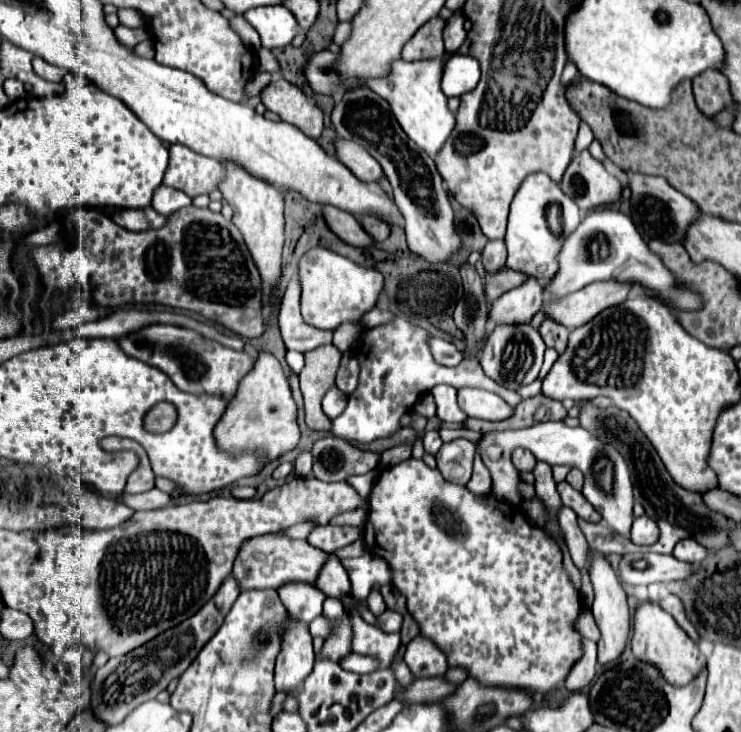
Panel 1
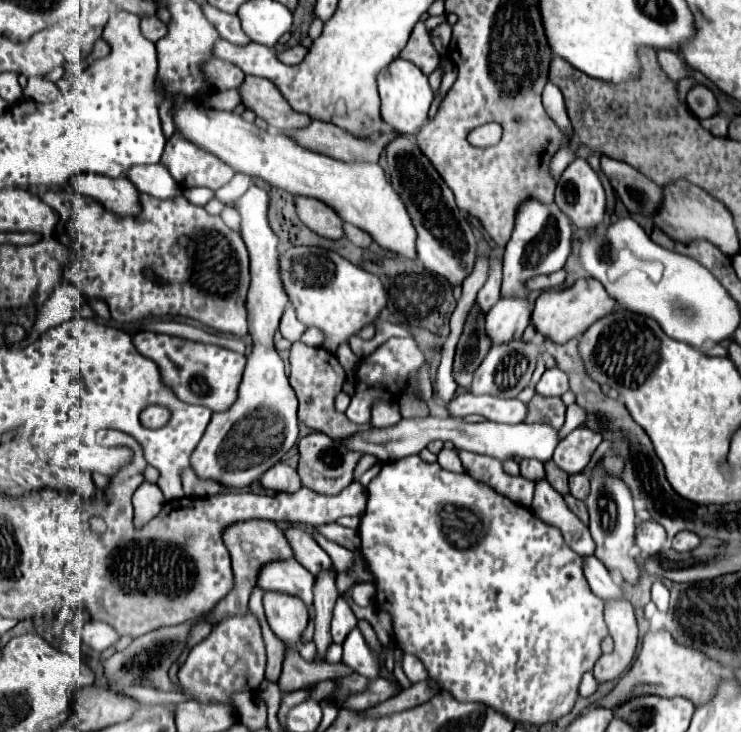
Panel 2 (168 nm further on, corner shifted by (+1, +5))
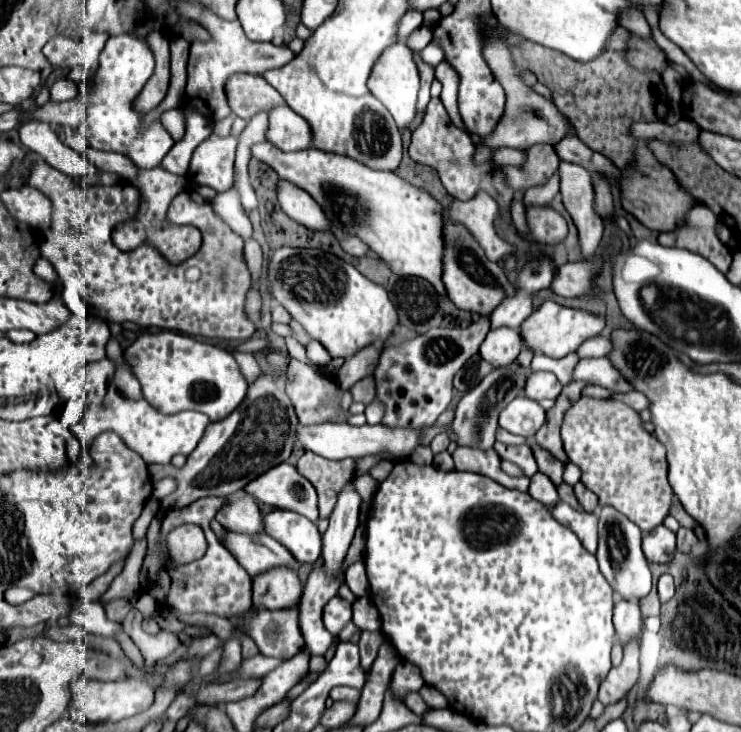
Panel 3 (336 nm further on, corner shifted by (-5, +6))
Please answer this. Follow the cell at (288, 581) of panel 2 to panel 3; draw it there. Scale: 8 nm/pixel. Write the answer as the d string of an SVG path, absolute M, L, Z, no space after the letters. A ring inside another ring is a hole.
M226 533L224 545L252 577L276 567L290 567L294 571L300 569L300 563L294 559L294 555L270 535L240 537L236 533Z

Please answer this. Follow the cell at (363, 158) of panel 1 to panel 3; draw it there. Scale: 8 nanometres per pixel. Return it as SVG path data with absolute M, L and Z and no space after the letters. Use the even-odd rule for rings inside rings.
M280 107L270 113L268 141L276 143L276 147L284 151L300 151L314 145L308 121L296 115L290 107Z

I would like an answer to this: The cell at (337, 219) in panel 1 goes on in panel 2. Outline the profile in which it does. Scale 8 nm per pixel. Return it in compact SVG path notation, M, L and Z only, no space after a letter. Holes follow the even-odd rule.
M294 196L294 202L296 202L298 218L312 232L330 240L342 238L342 220L334 210L330 210L330 206L306 196Z

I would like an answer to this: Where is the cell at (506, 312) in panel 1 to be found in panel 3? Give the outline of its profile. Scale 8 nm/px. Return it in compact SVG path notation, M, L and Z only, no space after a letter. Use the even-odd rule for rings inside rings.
M496 327L496 329L490 329L484 343L480 345L480 355L488 363L492 363L492 367L496 367L496 365L506 365L508 361L514 361L522 351L522 347L524 347L524 339L520 335L520 329Z

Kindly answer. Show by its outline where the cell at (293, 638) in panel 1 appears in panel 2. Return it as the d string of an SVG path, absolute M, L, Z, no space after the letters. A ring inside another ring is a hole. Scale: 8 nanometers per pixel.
M264 592L264 610L274 634L288 646L300 644L300 636L308 626L308 610L290 594Z

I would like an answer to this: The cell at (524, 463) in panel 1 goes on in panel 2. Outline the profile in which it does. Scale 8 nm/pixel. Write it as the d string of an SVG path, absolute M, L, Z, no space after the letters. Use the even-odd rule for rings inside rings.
M524 458L520 462L520 474L524 478L532 478L532 482L538 482L538 478L544 478L544 464L538 462L538 460L534 460L534 458L532 460Z

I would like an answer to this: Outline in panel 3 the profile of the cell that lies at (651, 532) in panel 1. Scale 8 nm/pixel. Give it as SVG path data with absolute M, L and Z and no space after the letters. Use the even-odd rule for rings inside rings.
M664 525L642 533L642 551L652 563L668 563L676 553L676 535Z

